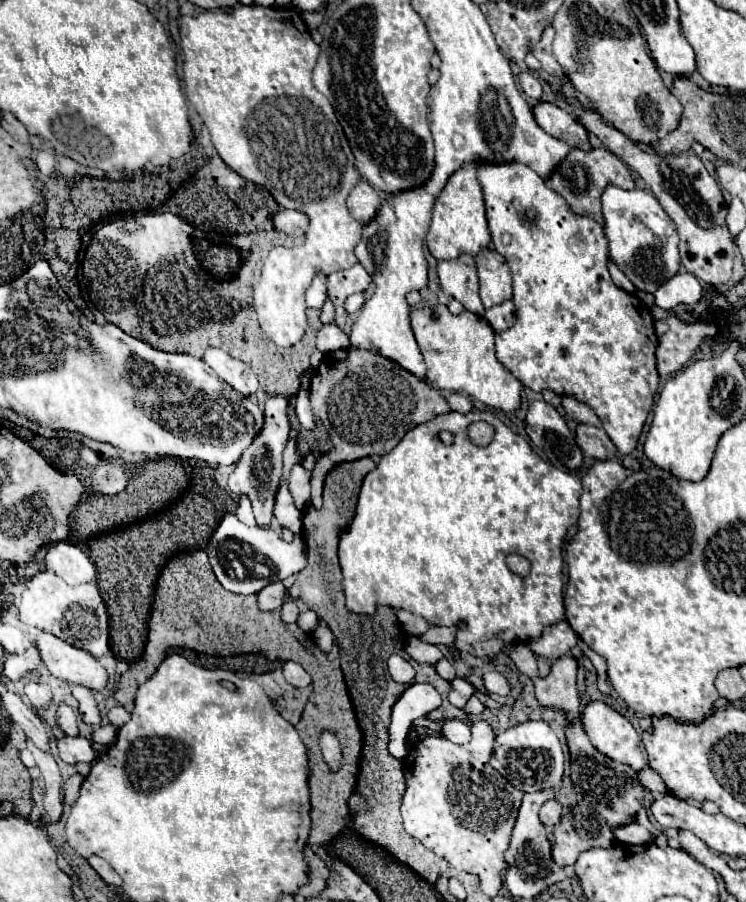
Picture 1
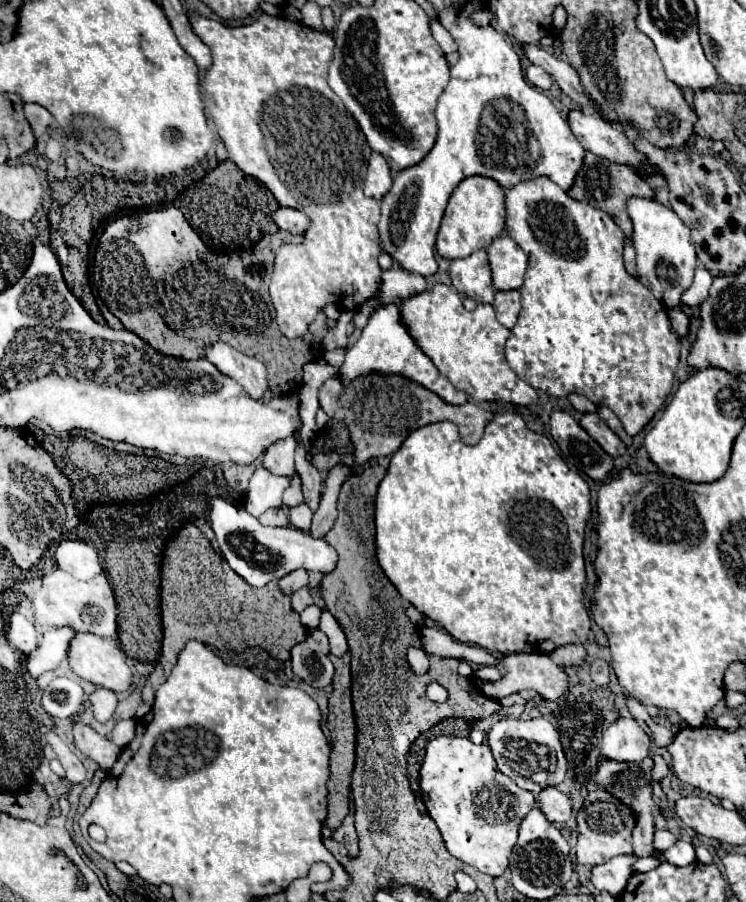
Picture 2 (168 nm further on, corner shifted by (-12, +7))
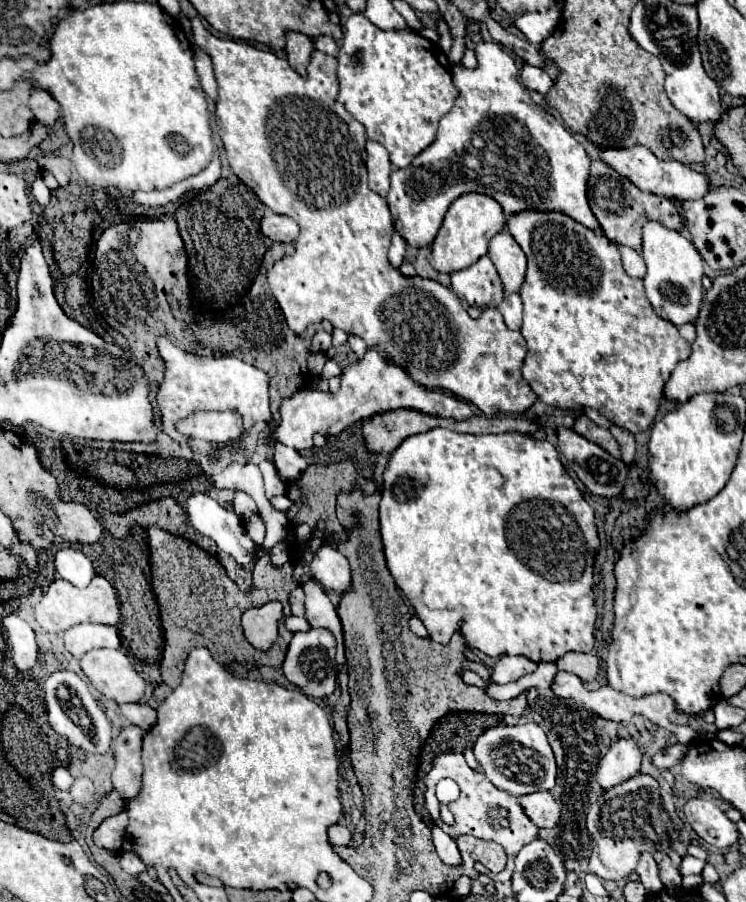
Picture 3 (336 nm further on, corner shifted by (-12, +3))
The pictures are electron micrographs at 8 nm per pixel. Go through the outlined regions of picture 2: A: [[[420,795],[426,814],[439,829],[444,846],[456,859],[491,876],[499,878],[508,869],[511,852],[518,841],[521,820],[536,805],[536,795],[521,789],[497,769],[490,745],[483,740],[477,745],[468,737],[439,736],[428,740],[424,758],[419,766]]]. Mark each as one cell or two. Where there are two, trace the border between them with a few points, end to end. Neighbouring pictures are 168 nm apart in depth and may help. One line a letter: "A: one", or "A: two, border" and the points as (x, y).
A: one

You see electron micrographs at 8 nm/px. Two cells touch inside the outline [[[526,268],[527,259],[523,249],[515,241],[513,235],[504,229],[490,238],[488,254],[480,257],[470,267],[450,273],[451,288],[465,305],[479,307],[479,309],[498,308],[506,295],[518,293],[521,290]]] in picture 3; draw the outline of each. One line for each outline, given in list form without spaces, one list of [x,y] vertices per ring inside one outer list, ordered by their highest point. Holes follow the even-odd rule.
[[[507,229],[490,238],[488,256],[497,268],[505,294],[518,293],[525,279],[527,259],[523,249]]]
[[[488,254],[470,267],[450,273],[450,277],[452,291],[465,305],[498,308],[506,296],[501,277]]]

